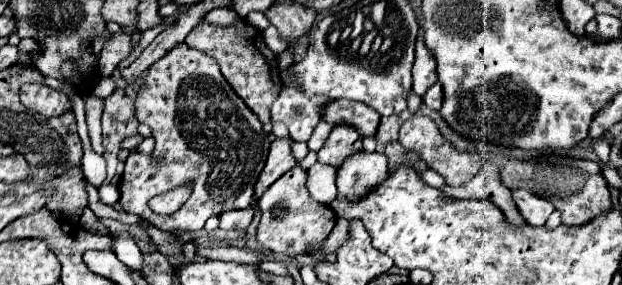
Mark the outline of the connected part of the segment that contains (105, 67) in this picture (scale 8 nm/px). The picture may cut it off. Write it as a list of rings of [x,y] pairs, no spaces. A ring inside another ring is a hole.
[[[127,32],[113,34],[113,38],[107,42],[107,46],[103,46],[103,54],[99,60],[101,76],[111,76],[113,70],[119,66],[119,62],[129,56],[129,52],[131,52],[129,34]]]

